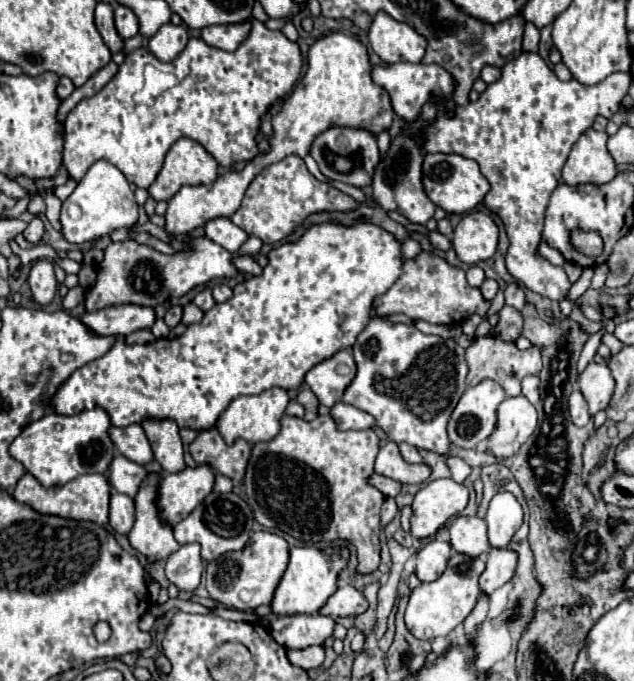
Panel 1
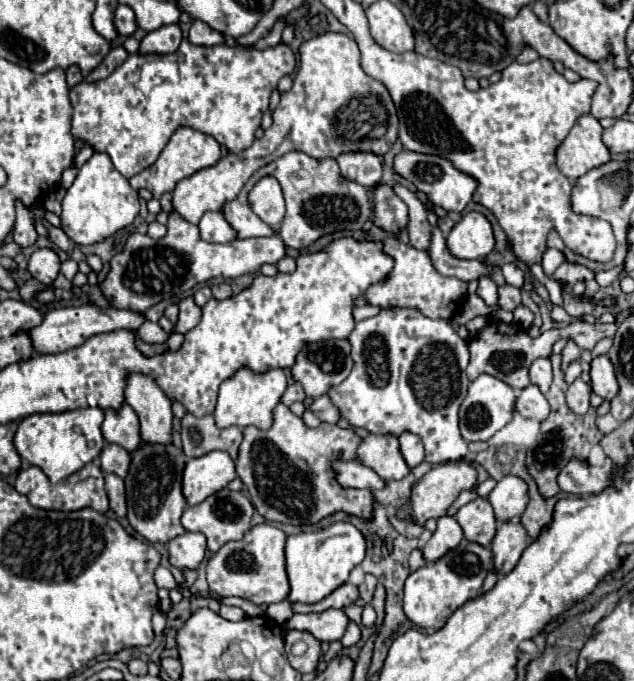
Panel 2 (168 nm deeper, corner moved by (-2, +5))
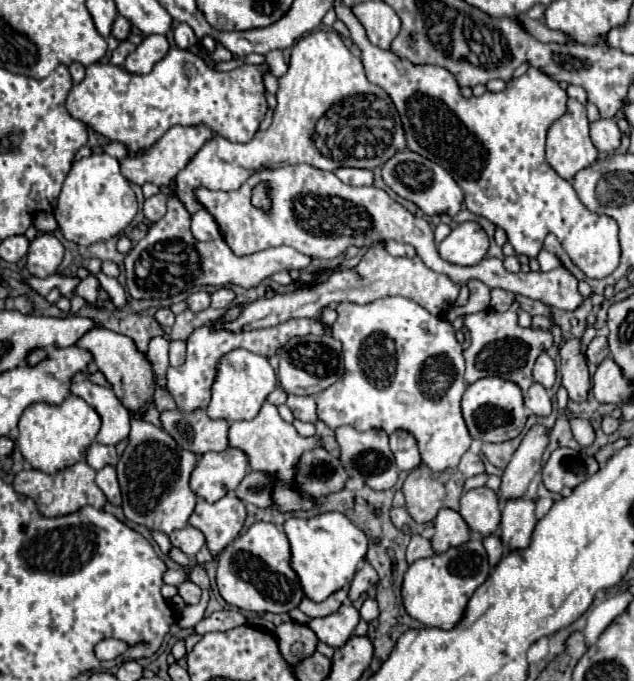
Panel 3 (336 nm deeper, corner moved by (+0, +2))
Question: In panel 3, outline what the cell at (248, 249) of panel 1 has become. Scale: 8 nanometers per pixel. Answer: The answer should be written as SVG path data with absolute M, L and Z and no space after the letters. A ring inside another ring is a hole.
M168 198L168 210L164 218L160 218L148 234L126 254L126 292L134 300L160 300L170 298L180 292L186 292L194 286L228 286L238 284L244 288L252 288L260 284L264 278L270 278L280 270L302 270L306 268L310 258L300 254L290 246L268 248L258 254L236 256L230 246L222 238L210 242L194 240L190 232L190 214L184 210L182 202L176 198Z

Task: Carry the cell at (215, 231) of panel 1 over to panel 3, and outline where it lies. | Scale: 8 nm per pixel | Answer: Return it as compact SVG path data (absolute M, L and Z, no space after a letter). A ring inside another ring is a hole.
M202 208L192 216L192 236L200 242L208 242L208 240L222 236L218 230L218 224L214 222L214 218L208 210Z

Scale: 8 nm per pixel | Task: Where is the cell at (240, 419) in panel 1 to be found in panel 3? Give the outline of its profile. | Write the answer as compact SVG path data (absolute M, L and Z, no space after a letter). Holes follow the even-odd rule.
M232 350L228 352L218 366L216 382L212 386L212 400L206 408L210 418L220 418L226 422L236 422L236 420L250 420L258 416L258 410L266 402L268 394L278 386L278 376L274 368L270 366L268 358L252 354L248 350Z

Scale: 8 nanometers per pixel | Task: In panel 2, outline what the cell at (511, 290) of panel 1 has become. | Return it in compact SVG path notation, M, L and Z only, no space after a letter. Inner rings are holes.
M516 263L504 265L502 267L502 275L504 275L506 283L510 283L514 287L522 287L522 283L524 283L524 273L522 273L522 269Z

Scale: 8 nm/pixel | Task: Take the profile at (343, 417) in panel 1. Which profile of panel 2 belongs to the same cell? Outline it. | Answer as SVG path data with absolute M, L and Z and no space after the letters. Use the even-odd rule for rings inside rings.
M320 395L316 397L310 407L308 407L320 421L326 421L326 423L336 423L340 419L340 411L336 411L336 407L332 407L332 401L326 397L326 395Z

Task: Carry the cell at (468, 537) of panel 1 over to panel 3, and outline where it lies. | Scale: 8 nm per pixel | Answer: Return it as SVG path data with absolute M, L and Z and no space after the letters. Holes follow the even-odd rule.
M486 486L466 492L460 498L460 516L468 524L472 532L482 536L494 534L500 524L500 504L496 492L488 490Z

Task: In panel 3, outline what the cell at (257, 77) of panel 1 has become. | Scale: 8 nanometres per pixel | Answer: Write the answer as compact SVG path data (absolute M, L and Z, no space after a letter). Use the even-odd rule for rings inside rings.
M174 46L150 74L130 74L122 66L92 64L86 68L86 76L80 84L72 86L66 98L66 110L72 118L84 122L94 132L106 136L112 142L122 142L128 148L128 156L142 156L162 134L176 124L184 126L208 126L214 134L222 134L230 142L250 142L266 116L266 88L264 74L268 74L268 64L242 64L230 72L218 72L206 64L206 60L190 50Z

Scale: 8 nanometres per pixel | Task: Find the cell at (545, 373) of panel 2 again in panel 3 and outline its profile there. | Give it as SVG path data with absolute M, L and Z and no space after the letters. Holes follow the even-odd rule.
M544 352L544 354L538 356L538 360L534 364L534 382L542 384L546 390L550 390L554 386L554 380L556 380L556 364Z

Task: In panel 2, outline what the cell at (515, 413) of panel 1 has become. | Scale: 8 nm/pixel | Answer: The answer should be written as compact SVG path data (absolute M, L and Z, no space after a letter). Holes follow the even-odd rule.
M528 385L526 389L522 389L518 393L516 411L522 417L534 417L538 421L544 421L550 413L550 405L548 405L546 397L540 393L540 389L536 385Z

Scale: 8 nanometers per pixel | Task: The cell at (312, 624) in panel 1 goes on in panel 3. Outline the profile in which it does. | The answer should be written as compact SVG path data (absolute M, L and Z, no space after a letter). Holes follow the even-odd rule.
M344 602L338 612L324 618L312 618L308 622L308 628L314 630L320 642L332 648L340 648L352 636L352 630L356 628L358 620L360 620L360 614L352 606L352 602Z

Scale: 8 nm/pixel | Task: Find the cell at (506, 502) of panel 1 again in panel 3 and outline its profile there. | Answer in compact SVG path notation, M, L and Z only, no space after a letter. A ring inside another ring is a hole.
M534 426L532 430L528 430L522 444L514 452L508 468L504 470L500 492L498 492L502 502L510 498L522 498L526 494L528 484L542 468L540 460L546 446L548 446L548 436L542 426Z

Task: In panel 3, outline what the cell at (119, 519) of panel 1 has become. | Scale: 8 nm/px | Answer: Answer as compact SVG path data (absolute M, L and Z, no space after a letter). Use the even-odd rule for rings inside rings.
M104 466L102 470L98 470L96 484L100 486L100 490L108 498L108 502L112 502L114 506L120 506L122 504L120 486L118 486L118 480L116 480L116 468L114 466Z

